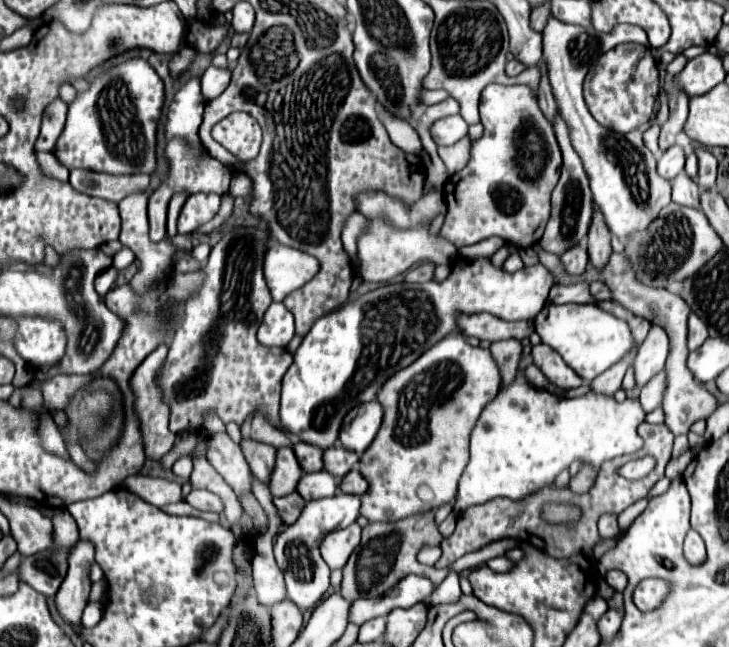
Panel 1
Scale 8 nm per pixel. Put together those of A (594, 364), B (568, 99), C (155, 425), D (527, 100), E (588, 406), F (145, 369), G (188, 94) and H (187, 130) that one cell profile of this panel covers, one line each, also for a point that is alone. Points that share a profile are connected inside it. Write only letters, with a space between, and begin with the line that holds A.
A
B
C F
D
E
G H

